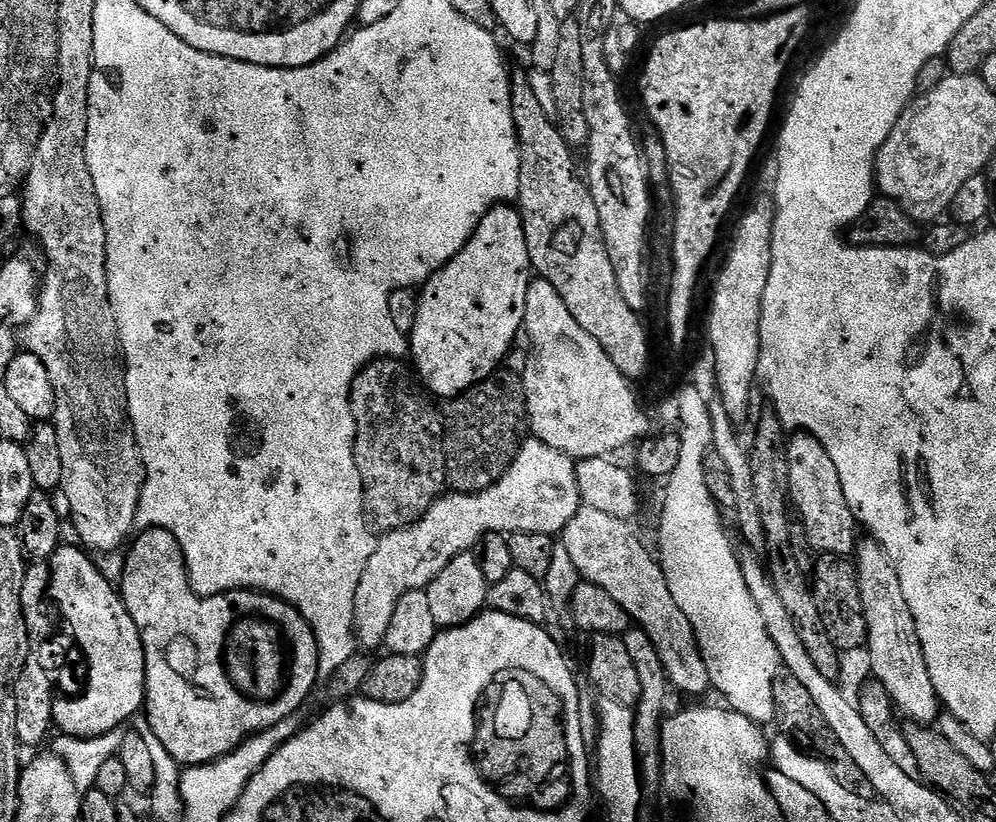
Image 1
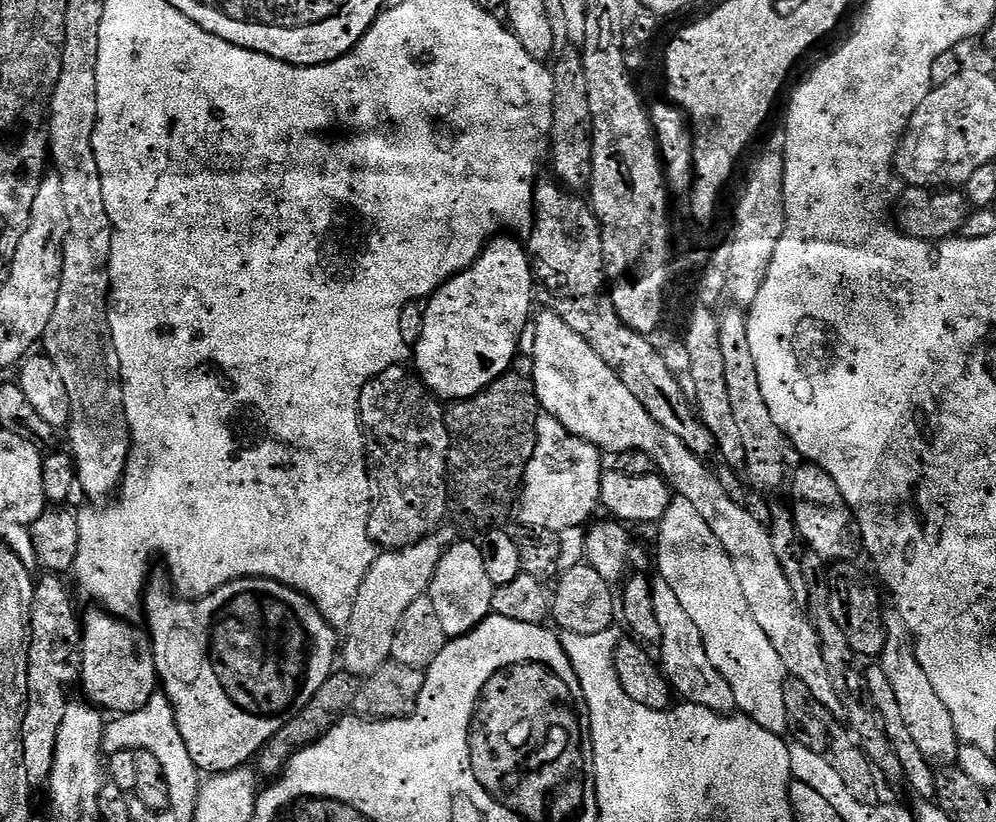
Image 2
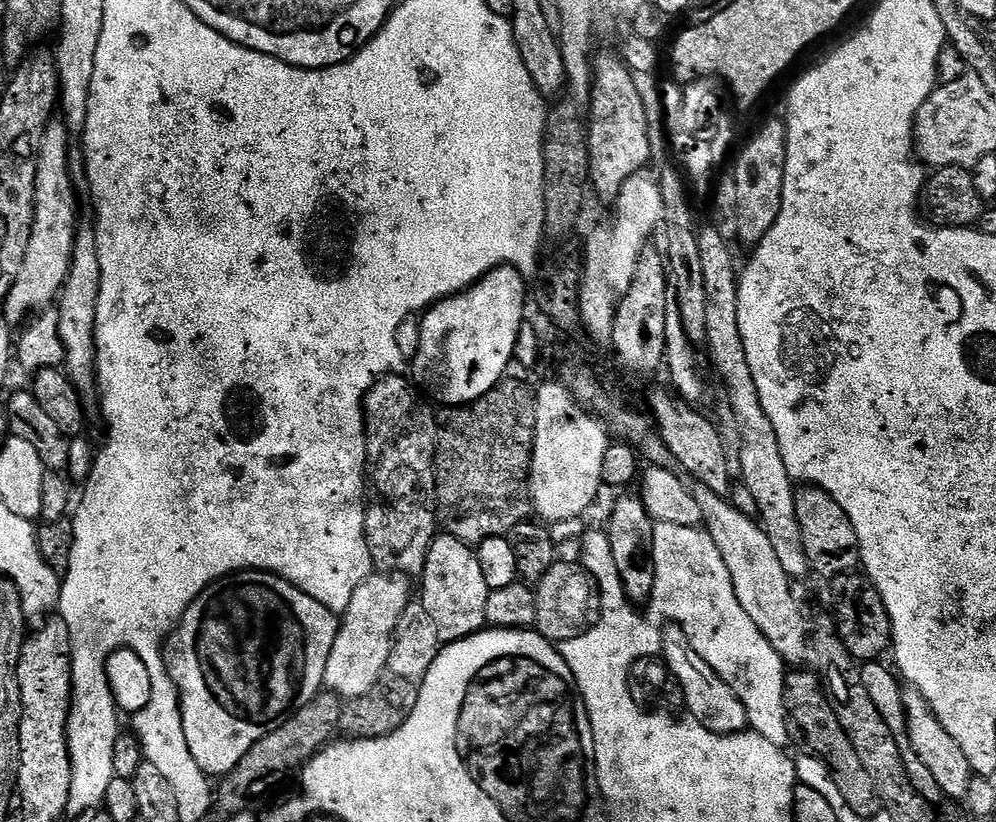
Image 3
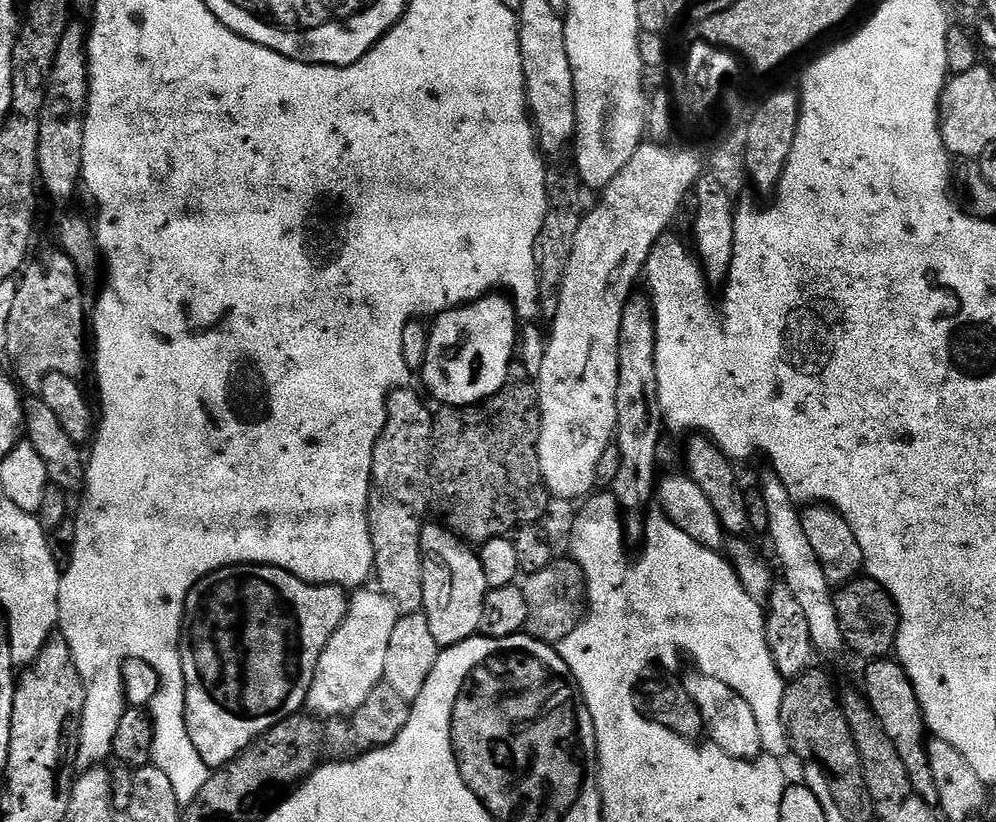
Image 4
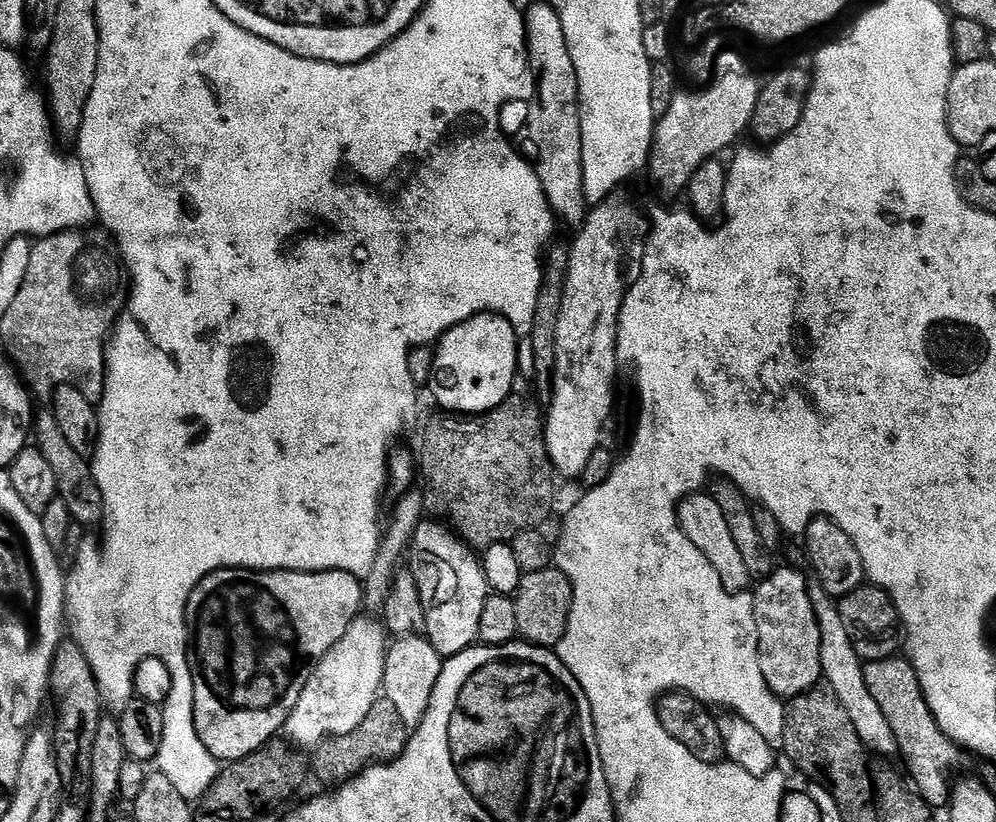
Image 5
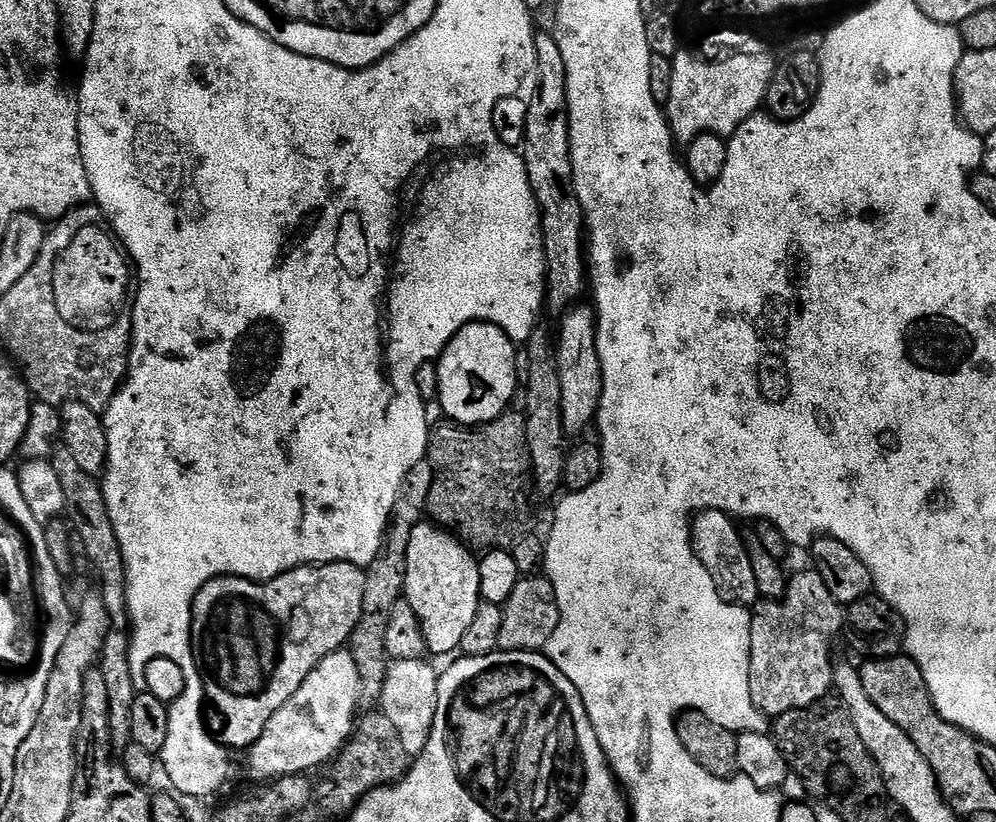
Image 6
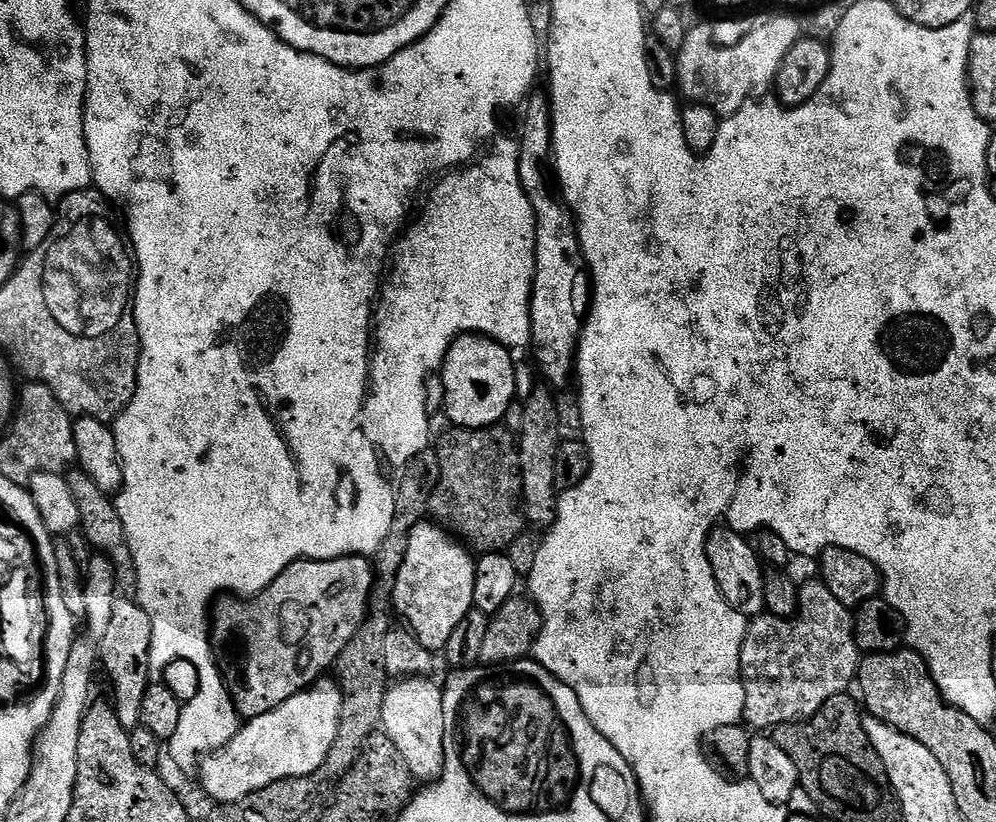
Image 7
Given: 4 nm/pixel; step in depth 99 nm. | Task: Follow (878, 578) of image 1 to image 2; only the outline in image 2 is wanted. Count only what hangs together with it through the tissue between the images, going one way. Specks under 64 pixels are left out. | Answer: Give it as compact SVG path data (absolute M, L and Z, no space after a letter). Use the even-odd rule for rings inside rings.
M889 631L884 641L884 651L878 657L878 667L885 674L885 680L889 688L894 692L894 698L898 700L898 710L902 714L902 722L906 722L906 730L910 730L910 738L914 738L914 746L922 750L922 754L930 762L952 762L958 749L954 722L950 718L950 712L946 706L942 706L942 700L938 694L934 694L934 686L930 686L930 678L922 670L922 666L916 657L916 649L909 633Z

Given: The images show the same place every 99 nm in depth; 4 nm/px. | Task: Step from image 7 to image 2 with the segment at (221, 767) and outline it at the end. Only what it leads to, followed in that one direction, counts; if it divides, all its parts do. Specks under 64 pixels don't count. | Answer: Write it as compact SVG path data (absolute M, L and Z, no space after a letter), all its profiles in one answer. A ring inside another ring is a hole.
M437 527L405 548L384 550L377 555L358 590L350 622L342 632L343 671L363 678L392 660L394 634L398 630L398 622L402 622L402 614L406 614L406 606L410 606L414 598L427 593L428 583L442 554L454 542L451 530L444 527Z

